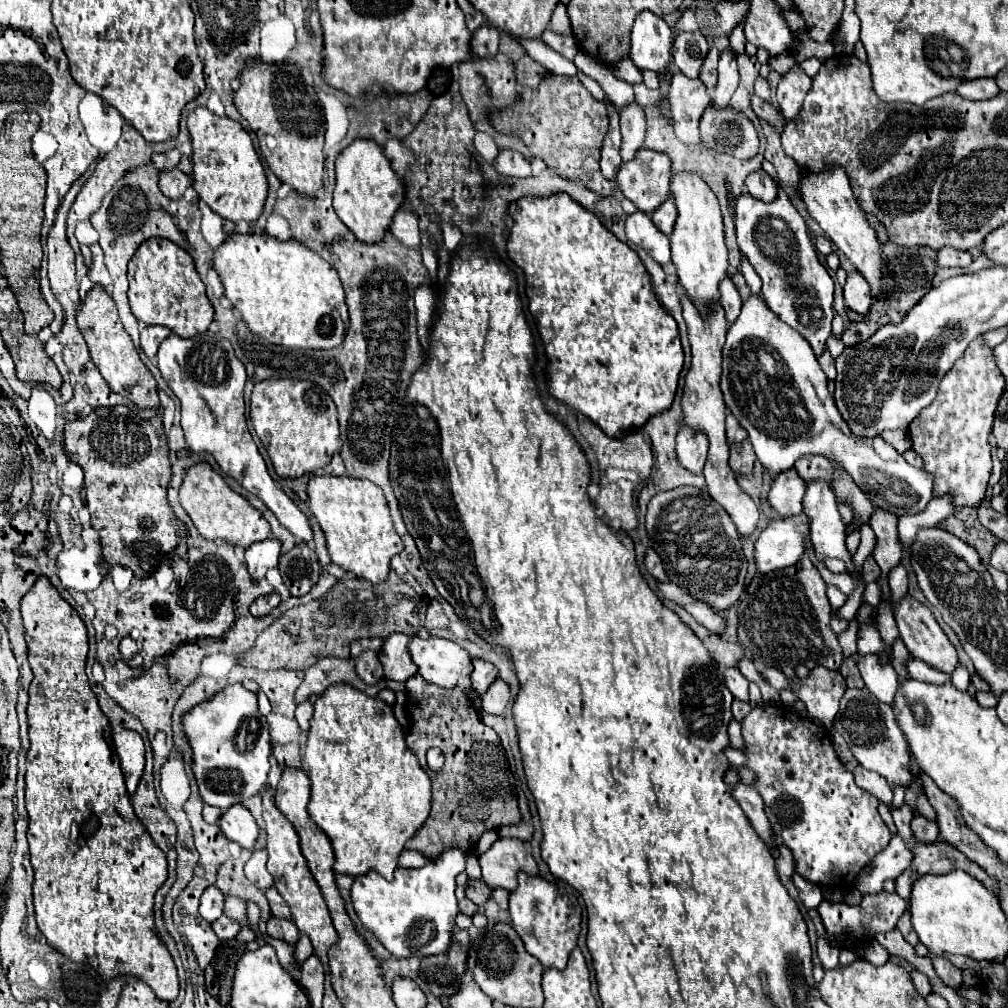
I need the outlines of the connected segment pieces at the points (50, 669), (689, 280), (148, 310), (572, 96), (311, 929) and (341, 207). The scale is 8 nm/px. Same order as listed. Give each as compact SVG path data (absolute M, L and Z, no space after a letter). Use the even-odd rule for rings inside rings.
M40 576L36 584L24 594L22 604L20 604L24 628L26 628L26 644L28 644L28 662L34 672L34 680L28 688L30 702L28 702L28 724L30 724L30 750L28 750L28 762L26 762L26 810L30 816L30 826L28 826L28 844L30 844L30 854L32 854L32 868L34 868L34 908L36 908L36 922L38 930L46 936L48 944L58 948L68 960L80 962L80 964L90 964L102 980L110 982L114 976L136 976L138 980L148 982L148 986L154 990L154 994L164 1000L172 1002L178 998L178 976L176 976L176 966L166 950L166 944L160 940L156 928L154 928L154 894L158 886L166 880L166 856L164 852L154 844L142 822L136 818L130 796L126 792L126 786L122 782L122 770L120 762L116 760L114 754L114 744L112 744L112 730L108 724L108 718L102 714L98 708L98 700L94 692L90 690L84 664L86 664L86 652L88 652L88 638L86 638L86 626L78 612L58 594L58 590L50 584L46 576Z
M674 174L670 192L678 208L674 232L670 234L672 264L676 266L678 286L684 290L686 296L690 296L700 316L708 318L712 314L712 306L720 302L718 284L728 278L728 250L724 244L722 212L714 192L702 182L698 174Z
M148 238L128 264L128 300L136 320L146 326L160 324L182 338L206 332L214 320L214 308L206 298L204 284L194 268L192 256L166 238Z
M548 74L542 78L540 88L524 88L512 110L494 110L490 120L498 132L522 138L530 152L542 158L548 166L556 168L562 178L578 182L600 196L612 194L612 184L602 176L598 166L602 140L608 132L608 112L604 102L594 100L592 94L580 84L578 76Z
M264 794L264 828L268 832L268 872L274 876L274 886L278 888L278 892L282 894L282 898L286 900L286 904L292 910L292 920L298 926L300 932L304 932L314 950L318 952L318 948L332 948L338 942L338 934L332 928L332 918L326 906L326 900L320 892L320 886L316 884L312 872L308 870L306 858L300 852L300 844L298 844L298 834L294 830L294 826L282 816L282 812L274 806L274 796L272 794Z
M356 138L336 158L336 188L334 188L334 210L338 218L352 230L352 234L374 244L382 240L396 210L404 202L402 178L394 172L382 146L368 138Z

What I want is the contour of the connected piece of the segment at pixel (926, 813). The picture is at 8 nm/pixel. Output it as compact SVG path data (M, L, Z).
M920 792L920 794L918 794L918 798L916 798L916 812L918 812L918 814L922 814L924 818L928 818L928 820L932 820L932 822L936 822L936 812L934 812L934 808L932 808L932 804L928 802L928 798L926 798L926 794L924 794L924 792Z

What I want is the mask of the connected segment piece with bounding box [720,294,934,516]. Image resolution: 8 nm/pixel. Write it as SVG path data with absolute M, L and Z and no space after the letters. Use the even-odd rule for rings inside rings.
M752 294L744 300L740 316L728 328L722 356L724 372L720 388L724 402L748 432L754 452L770 476L790 470L802 456L818 454L846 468L874 506L890 510L896 516L910 512L918 514L934 498L934 478L924 468L910 466L880 436L858 438L850 432L850 426L842 420L834 398L828 392L826 374L822 372L810 344L806 344L794 328L782 324L782 320L766 308L762 296ZM758 374L766 374L766 382L758 382L758 390L754 390L752 376L758 378Z

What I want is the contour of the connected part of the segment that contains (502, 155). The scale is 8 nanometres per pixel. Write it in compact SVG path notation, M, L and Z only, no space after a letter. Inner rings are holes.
M500 150L494 160L494 168L506 176L518 176L518 178L532 176L528 160L520 152L514 152L514 150Z

